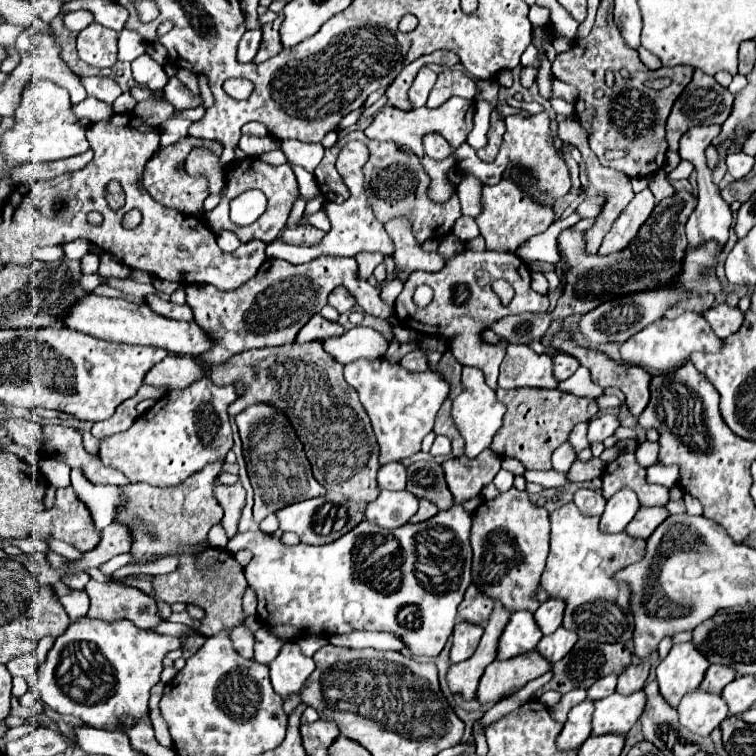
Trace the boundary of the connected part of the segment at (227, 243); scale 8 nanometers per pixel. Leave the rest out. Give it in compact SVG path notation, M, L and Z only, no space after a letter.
M223 229L223 231L217 233L217 243L219 243L219 247L223 251L235 251L241 245L239 237L233 231L227 231L227 229Z

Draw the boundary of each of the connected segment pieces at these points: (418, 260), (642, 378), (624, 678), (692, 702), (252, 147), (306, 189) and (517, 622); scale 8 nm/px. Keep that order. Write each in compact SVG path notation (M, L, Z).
M393 219L385 225L387 235L391 237L393 245L395 245L395 265L397 265L397 277L399 281L407 281L407 277L413 271L439 271L443 269L445 261L441 259L441 255L437 251L423 251L421 245L415 241L413 233L411 233L411 225L407 219Z
M559 333L559 335L553 339L553 345L555 345L555 349L561 349L561 351L565 351L565 353L577 357L579 363L591 371L593 383L597 383L599 387L603 387L603 389L607 389L607 387L621 389L621 391L625 393L625 397L627 397L625 403L627 403L629 411L631 411L635 417L639 417L639 415L643 413L643 409L647 407L649 395L651 395L651 393L649 393L651 373L647 373L645 369L639 369L639 367L635 367L635 369L623 369L619 363L611 361L605 353L599 353L599 351L595 351L595 349L585 349L585 347L575 345L575 343L571 341L571 333Z
M629 665L629 669L623 671L623 675L619 675L617 681L617 693L619 695L631 695L643 689L645 681L649 675L649 665Z
M701 689L687 693L681 699L677 713L679 713L681 725L685 725L689 731L701 737L711 735L711 731L729 715L721 695L707 693Z
M267 135L267 137L241 137L239 141L239 147L241 151L245 151L247 155L259 155L259 153L267 153L271 149L277 149L281 147L281 141Z
M291 164L291 167L297 177L300 194L305 198L306 202L309 202L318 193L320 193L319 185L316 179L314 179L314 174L312 175L311 173L307 172L304 168L298 165Z
M519 611L509 617L509 623L505 625L501 637L499 637L499 649L497 659L505 661L511 657L517 657L521 653L533 651L541 639L541 631L533 619L531 613Z

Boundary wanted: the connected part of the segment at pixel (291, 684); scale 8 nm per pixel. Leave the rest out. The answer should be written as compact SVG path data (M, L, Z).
M297 643L291 645L283 645L281 653L269 663L271 669L271 685L275 689L275 693L287 701L289 695L293 693L301 693L307 677L313 673L315 663L313 659L305 657Z

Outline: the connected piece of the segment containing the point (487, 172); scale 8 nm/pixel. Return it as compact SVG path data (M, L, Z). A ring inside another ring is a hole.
M539 113L539 115L531 115L531 117L521 117L521 115L509 115L505 117L505 125L507 131L503 135L503 143L499 149L499 155L493 163L485 163L477 157L475 149L465 141L461 143L457 149L453 149L443 137L438 133L429 133L423 138L423 147L426 154L436 160L447 159L449 155L455 157L457 163L457 171L461 175L475 175L477 179L481 179L483 185L495 185L501 179L501 173L505 173L507 169L521 165L521 173L529 179L527 191L541 203L549 205L555 199L563 197L569 189L571 189L571 179L569 179L569 167L565 165L561 153L553 147L551 143L551 131L549 131L549 115L547 113Z

